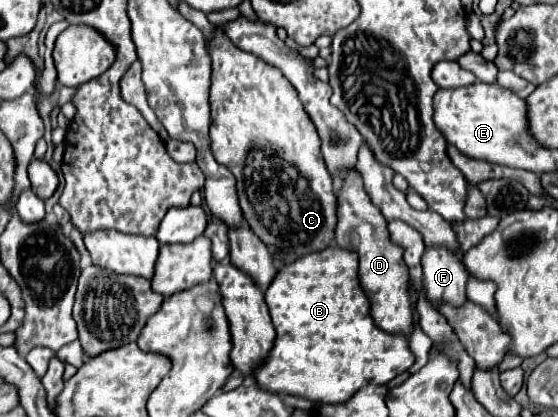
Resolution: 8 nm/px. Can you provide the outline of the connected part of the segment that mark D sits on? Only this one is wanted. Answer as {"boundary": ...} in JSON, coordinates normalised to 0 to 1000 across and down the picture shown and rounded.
{"boundary":[[[629,415],[615,439],[615,463],[608,463],[608,496],[604,496],[604,549],[600,578],[608,592],[636,602],[643,612],[643,669],[654,703],[665,717],[665,755],[672,779],[697,799],[737,799],[737,727],[729,707],[733,679],[733,640],[722,635],[722,597],[704,588],[694,554],[694,530],[679,511],[651,453],[647,424]]]}

